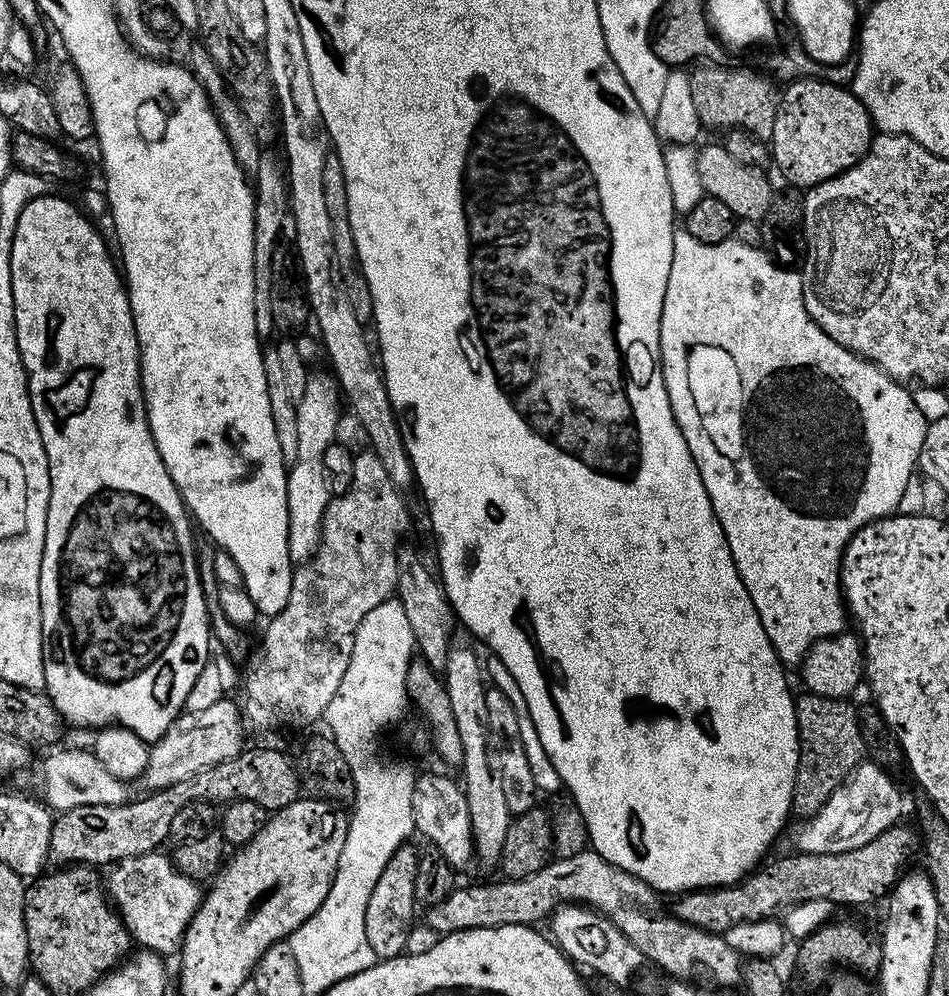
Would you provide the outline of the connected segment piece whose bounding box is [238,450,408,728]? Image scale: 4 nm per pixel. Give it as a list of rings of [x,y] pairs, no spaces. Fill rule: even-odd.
[[[371,450],[357,451],[352,461],[354,474],[350,486],[345,492],[333,495],[326,506],[316,553],[293,571],[286,610],[267,621],[268,629],[264,632],[260,653],[247,661],[244,693],[238,704],[251,727],[253,724],[256,728],[276,728],[295,720],[319,721],[342,683],[342,676],[350,663],[355,632],[363,616],[380,603],[393,599],[400,573],[396,553],[402,544],[400,535],[408,528],[405,493],[390,482],[390,474],[386,474],[378,454]]]

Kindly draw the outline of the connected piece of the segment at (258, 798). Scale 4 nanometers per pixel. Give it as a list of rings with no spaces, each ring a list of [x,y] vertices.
[[[250,748],[190,778],[182,778],[182,782],[174,782],[174,786],[153,791],[145,800],[133,799],[114,806],[74,806],[59,813],[50,830],[48,864],[111,866],[119,860],[157,851],[160,843],[169,839],[168,827],[174,822],[174,814],[178,814],[182,806],[190,806],[190,802],[201,800],[227,806],[234,800],[245,800],[258,802],[258,806],[268,809],[269,813],[293,804],[301,795],[297,765],[293,761],[292,765],[276,748]]]

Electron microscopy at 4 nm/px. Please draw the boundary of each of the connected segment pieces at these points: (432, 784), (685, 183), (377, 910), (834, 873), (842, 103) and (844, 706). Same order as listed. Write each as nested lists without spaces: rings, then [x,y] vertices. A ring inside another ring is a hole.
[[[440,772],[417,775],[413,792],[415,831],[429,840],[431,847],[441,852],[453,869],[460,870],[463,864],[473,863],[471,816],[467,812],[464,789]]]
[[[674,68],[669,71],[665,90],[661,97],[661,105],[658,106],[658,114],[652,118],[652,121],[656,135],[660,137],[661,141],[676,144],[672,147],[668,146],[664,151],[667,178],[671,186],[673,209],[680,214],[689,212],[705,195],[705,190],[701,185],[701,179],[698,178],[695,149],[682,145],[694,141],[699,132],[702,132],[698,112],[691,97],[689,73],[687,71],[680,68]]]
[[[405,844],[393,849],[390,862],[375,882],[370,901],[366,904],[366,938],[379,961],[389,960],[405,953],[408,934],[416,922],[414,916],[418,911],[418,905],[414,882],[417,880],[417,862],[420,856],[411,846]]]
[[[890,827],[878,834],[878,838],[866,842],[866,846],[838,854],[796,852],[777,860],[769,859],[737,884],[683,893],[677,899],[680,901],[674,907],[674,914],[690,926],[723,934],[730,926],[738,926],[738,922],[767,920],[802,902],[828,900],[840,906],[868,904],[879,896],[887,897],[895,889],[897,880],[905,875],[908,859],[918,852],[917,833],[900,827]]]
[[[824,79],[794,80],[779,97],[770,160],[796,190],[807,190],[853,168],[872,145],[874,125],[866,106],[847,87]]]
[[[813,692],[803,695],[795,697],[800,753],[798,770],[794,774],[792,812],[800,815],[800,818],[807,818],[822,810],[830,794],[834,794],[840,783],[856,769],[857,762],[865,759],[866,745],[860,733],[857,709],[851,708],[847,699],[835,700]],[[851,740],[853,760],[848,757],[848,743]]]

